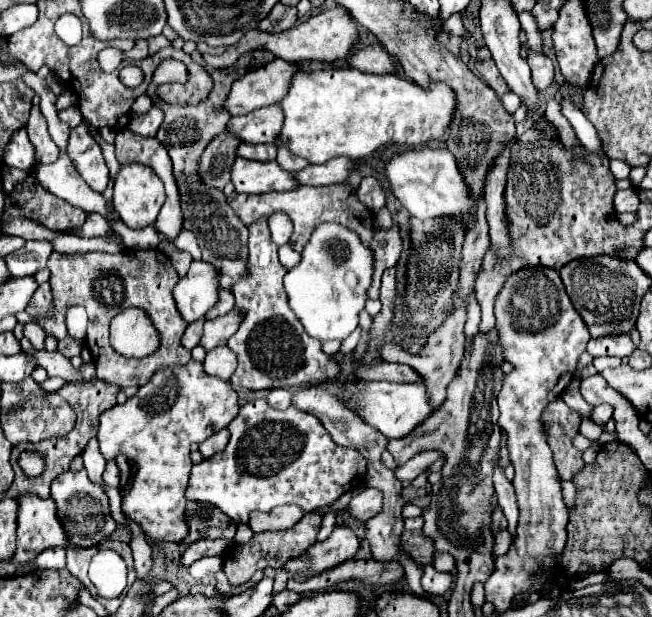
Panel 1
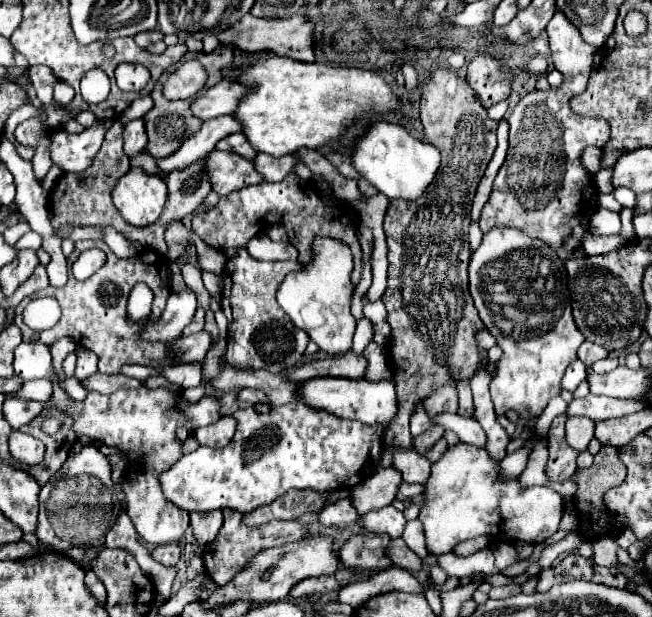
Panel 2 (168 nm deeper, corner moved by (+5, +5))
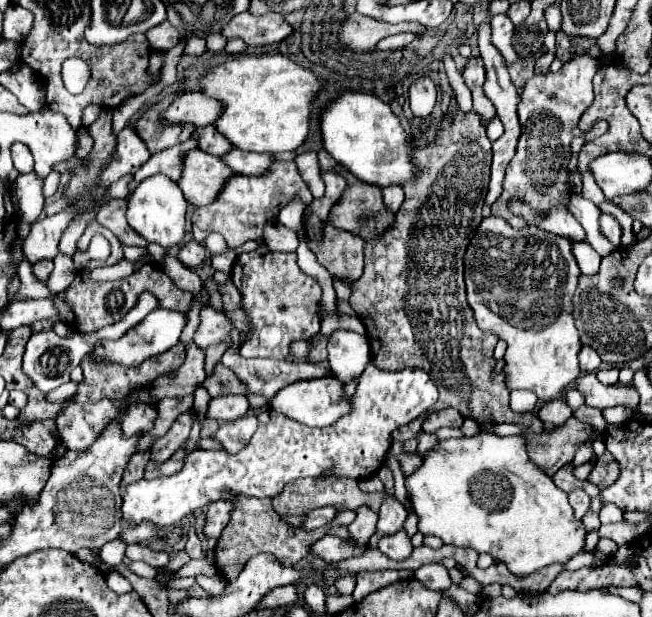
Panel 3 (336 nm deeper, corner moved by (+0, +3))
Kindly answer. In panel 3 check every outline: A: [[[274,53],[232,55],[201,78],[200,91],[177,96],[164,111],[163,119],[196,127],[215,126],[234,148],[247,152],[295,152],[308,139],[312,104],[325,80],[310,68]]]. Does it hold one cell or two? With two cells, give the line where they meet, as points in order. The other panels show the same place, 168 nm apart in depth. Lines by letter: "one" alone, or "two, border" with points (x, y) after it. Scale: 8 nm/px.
A: two, border (200, 91), (216, 98), (224, 105), (224, 110), (215, 121), (215, 125)

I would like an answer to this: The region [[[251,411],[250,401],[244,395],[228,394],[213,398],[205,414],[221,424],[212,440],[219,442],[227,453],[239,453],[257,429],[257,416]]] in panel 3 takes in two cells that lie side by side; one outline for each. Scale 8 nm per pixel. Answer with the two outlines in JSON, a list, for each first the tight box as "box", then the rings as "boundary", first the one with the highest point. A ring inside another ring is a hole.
[{"box":[206,395,251,422],"boundary":[[[223,395],[213,398],[207,408],[206,416],[220,422],[236,421],[251,413],[250,401],[244,395]]]},{"box":[212,412,257,454],"boundary":[[[254,412],[236,421],[220,422],[220,428],[212,435],[221,448],[230,454],[236,454],[247,445],[257,429],[257,416]]]}]

